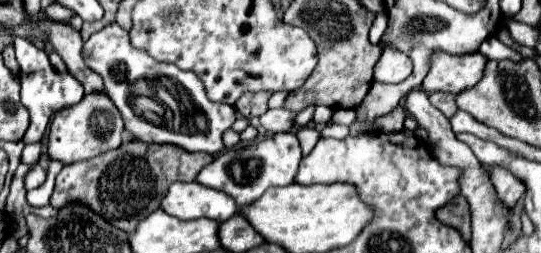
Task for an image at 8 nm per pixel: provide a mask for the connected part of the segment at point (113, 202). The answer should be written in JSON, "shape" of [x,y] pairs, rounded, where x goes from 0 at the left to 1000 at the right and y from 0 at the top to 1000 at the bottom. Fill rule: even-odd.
{"shape":[[[229,557],[218,589],[196,597],[174,628],[118,652],[104,700],[92,810],[115,826],[122,802],[159,802],[203,889],[244,921],[270,850],[296,818],[299,771],[322,715],[359,715],[373,660],[388,652],[396,613],[351,605],[322,573],[288,573],[262,557]]]}

